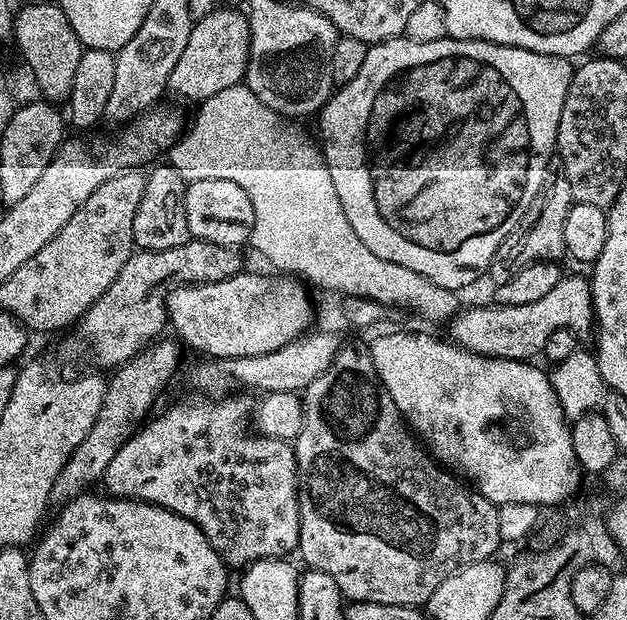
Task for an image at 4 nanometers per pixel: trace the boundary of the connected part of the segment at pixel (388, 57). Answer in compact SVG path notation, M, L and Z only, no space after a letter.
M407 39L382 40L380 44L370 45L365 62L361 62L361 70L357 70L348 84L338 85L332 91L322 115L318 117L319 132L323 135L321 151L329 166L333 186L337 186L337 196L341 198L345 216L349 218L353 230L357 230L357 238L361 238L361 242L365 242L365 246L369 246L377 258L405 266L405 270L417 270L417 274L429 278L429 282L442 288L460 290L469 287L478 276L488 275L499 247L523 223L538 201L539 193L545 187L549 165L552 163L550 160L553 160L557 148L555 139L561 122L561 106L565 106L573 64L562 56L546 56L524 48L490 44L488 40Z

